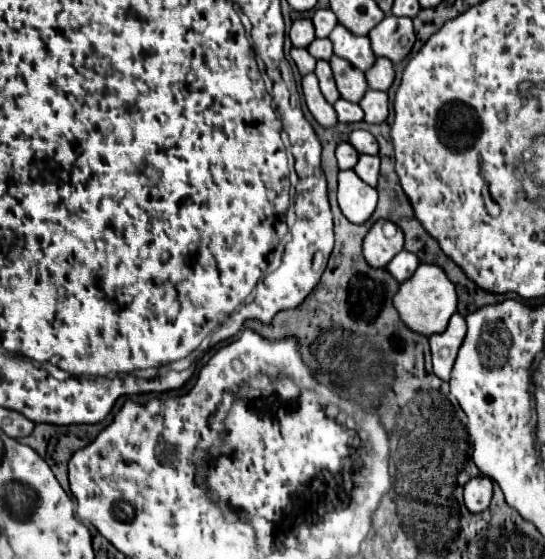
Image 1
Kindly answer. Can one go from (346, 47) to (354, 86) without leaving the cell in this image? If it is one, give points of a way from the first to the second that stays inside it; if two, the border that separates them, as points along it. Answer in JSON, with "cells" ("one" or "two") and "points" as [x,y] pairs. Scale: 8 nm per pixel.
{"cells":"two","points":[[335,54],[338,57],[341,57],[342,59],[346,59],[346,61],[349,61],[354,67],[360,69],[360,71],[365,72]]}

